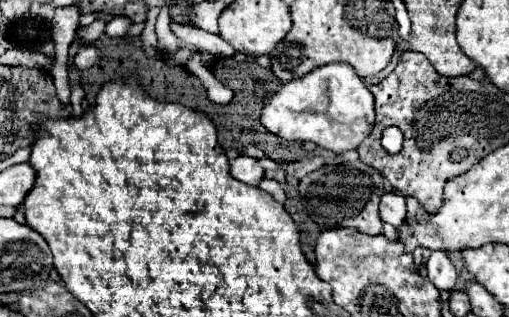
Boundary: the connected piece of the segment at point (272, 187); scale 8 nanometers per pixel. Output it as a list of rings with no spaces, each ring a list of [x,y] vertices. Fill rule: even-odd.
[[[263,178],[261,180],[261,186],[259,186],[261,190],[265,190],[265,192],[269,192],[277,202],[285,202],[287,200],[287,196],[285,196],[285,192],[283,192],[283,188],[281,188],[281,184],[277,182],[277,180],[271,180],[271,178]]]

